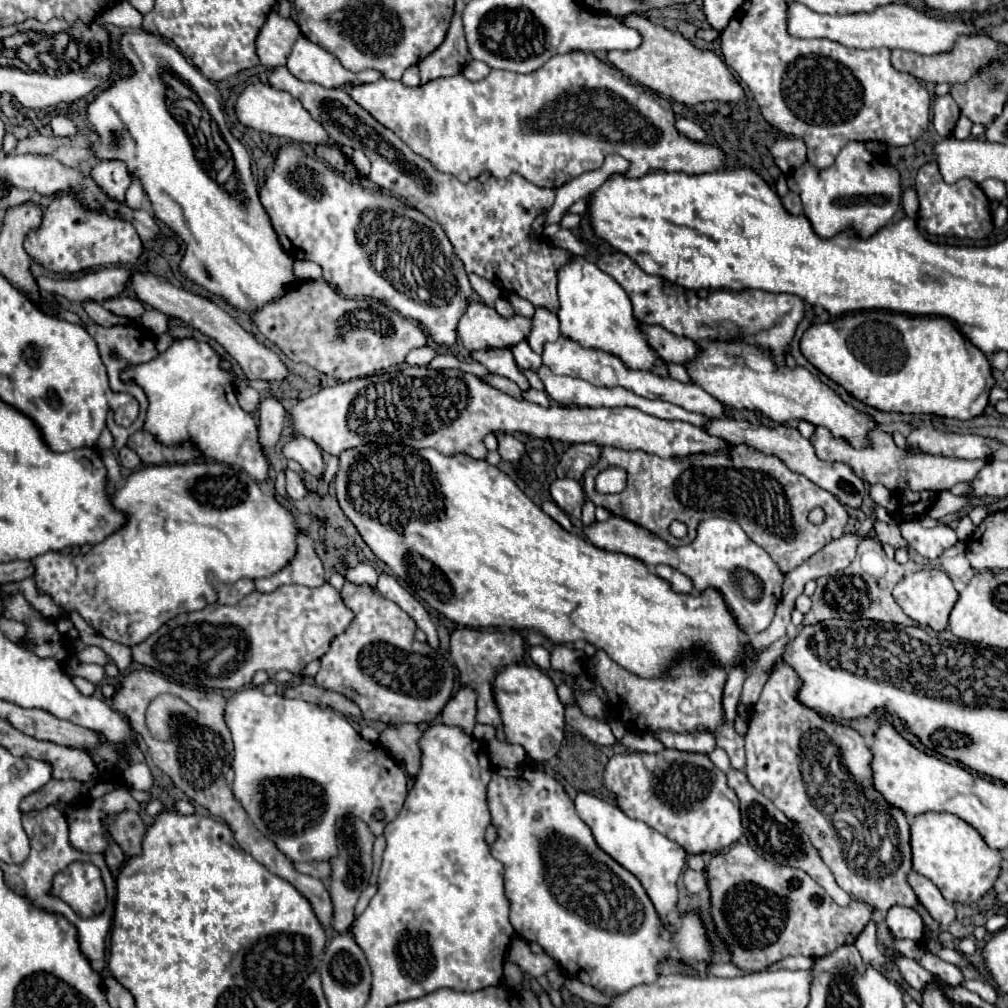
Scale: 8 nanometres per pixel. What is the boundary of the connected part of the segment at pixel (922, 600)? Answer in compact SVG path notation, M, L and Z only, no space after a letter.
M919 570L913 572L909 576L905 576L893 590L893 598L897 600L897 604L903 608L903 612L913 618L915 622L919 622L921 626L931 626L933 630L941 632L949 628L949 614L959 598L951 578L941 572L941 570Z

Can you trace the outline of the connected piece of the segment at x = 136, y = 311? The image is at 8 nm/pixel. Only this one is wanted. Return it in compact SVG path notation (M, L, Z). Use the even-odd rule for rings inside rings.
M115 296L115 298L109 298L103 302L103 308L117 314L117 316L127 316L131 320L137 320L143 316L145 312L145 306L135 300L135 298L129 298L129 296Z

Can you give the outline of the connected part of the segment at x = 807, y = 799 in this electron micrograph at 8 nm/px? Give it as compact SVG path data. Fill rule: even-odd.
M779 662L773 668L767 684L763 686L757 704L751 708L749 730L745 734L745 752L747 752L745 774L749 782L809 836L813 848L817 848L817 854L831 868L837 884L845 892L849 892L853 900L861 900L877 910L889 910L893 904L917 908L919 906L917 894L913 892L913 888L909 888L907 882L907 876L913 870L909 822L899 808L887 804L883 796L873 788L873 778L869 768L871 764L869 746L865 744L863 736L857 730L827 720L815 710L803 706L797 698L799 688L801 688L801 678L797 676L797 672L789 668L789 664ZM885 840L891 842L893 850L885 846Z

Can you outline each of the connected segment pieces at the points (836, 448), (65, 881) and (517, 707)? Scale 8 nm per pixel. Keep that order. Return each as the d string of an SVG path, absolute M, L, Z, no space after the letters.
M819 426L819 428L815 428L815 434L811 436L809 442L813 444L813 448L821 460L845 462L855 470L855 474L861 480L865 480L869 484L883 484L891 492L901 492L901 490L943 492L959 482L971 482L983 466L983 460L957 460L957 458L933 456L933 454L921 454L921 452L907 454L905 450L897 448L891 434L879 426L869 434L869 438L871 438L869 448L855 450L845 440L835 440L827 428Z
M73 862L59 872L55 876L55 894L69 894L71 902L79 902L79 914L85 918L101 914L107 906L101 872L91 862Z
M513 664L501 670L493 682L495 702L501 712L505 740L521 744L533 762L551 760L563 742L565 736L565 714L563 704L557 696L553 680L543 674L537 666Z

